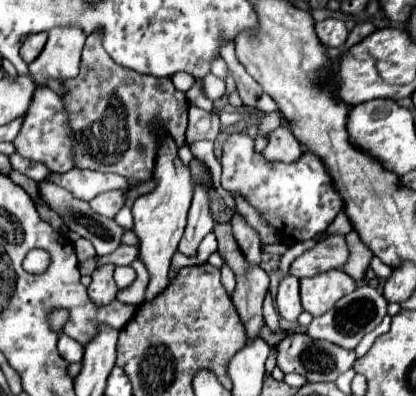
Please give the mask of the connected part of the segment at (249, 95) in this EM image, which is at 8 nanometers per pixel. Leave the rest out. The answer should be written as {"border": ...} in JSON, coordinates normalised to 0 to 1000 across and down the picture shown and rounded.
{"border":[[[548,119],[543,129],[534,129],[534,144],[553,174],[553,189],[567,205],[567,230],[582,250],[582,260],[601,275],[630,280],[630,285],[649,285],[649,280],[668,280],[663,260],[654,255],[654,245],[644,235],[635,235],[635,225],[591,184],[587,164],[567,149],[563,139],[563,119]]]}

